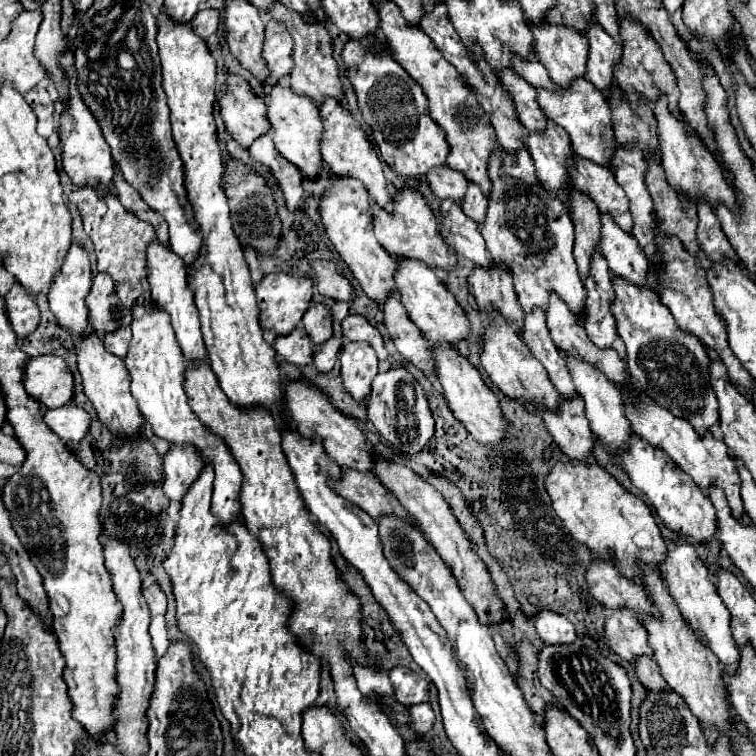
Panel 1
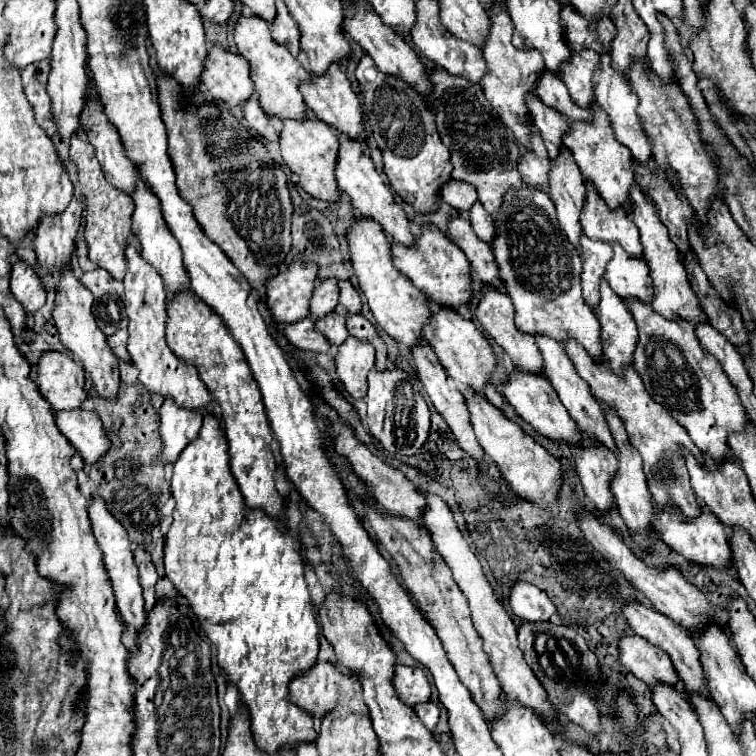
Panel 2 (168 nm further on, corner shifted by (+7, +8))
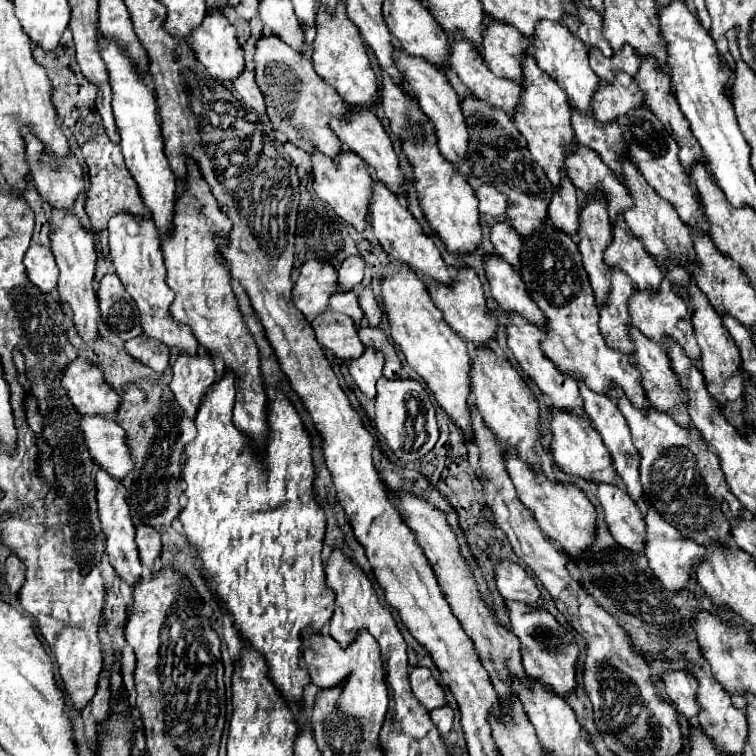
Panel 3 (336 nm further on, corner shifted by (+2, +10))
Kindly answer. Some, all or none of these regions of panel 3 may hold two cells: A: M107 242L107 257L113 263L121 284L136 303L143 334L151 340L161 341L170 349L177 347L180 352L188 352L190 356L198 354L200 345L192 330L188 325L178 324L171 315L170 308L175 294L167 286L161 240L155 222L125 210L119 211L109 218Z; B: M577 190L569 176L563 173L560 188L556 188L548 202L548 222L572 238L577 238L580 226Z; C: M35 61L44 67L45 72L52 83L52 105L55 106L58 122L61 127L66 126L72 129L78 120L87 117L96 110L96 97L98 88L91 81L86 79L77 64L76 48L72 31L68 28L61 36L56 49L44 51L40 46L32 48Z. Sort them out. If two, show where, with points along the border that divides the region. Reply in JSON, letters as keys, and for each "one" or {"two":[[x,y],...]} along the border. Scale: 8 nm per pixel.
{"A":"one","B":"one","C":"one"}

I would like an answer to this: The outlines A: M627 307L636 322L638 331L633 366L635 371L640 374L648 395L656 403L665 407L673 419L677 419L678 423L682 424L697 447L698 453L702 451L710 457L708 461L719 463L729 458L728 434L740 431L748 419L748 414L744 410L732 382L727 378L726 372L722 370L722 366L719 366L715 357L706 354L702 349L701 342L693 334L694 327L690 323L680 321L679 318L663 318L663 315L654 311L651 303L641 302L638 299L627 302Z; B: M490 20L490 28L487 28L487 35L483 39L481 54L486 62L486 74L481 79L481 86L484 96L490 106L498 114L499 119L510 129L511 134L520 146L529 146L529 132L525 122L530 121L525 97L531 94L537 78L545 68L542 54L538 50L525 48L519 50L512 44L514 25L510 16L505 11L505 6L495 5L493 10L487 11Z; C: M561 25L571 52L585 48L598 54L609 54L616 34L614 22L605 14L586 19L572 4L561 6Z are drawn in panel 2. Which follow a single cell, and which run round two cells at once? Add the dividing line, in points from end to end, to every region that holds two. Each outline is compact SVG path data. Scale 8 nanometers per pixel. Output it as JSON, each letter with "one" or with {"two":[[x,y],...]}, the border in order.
{"A":"one","B":"one","C":"one"}

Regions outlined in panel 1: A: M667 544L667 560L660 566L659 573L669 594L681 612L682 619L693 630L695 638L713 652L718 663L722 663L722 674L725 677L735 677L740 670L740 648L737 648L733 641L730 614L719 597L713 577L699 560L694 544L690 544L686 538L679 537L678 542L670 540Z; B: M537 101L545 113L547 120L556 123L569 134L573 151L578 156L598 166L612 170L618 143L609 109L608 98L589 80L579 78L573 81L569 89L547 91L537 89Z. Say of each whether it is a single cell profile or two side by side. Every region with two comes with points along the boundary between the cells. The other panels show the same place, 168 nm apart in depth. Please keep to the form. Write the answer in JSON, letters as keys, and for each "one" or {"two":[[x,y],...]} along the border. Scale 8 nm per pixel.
{"A":"one","B":"one"}

